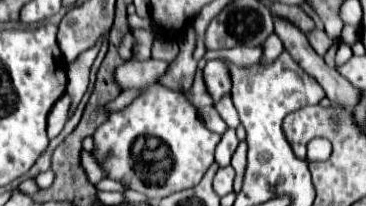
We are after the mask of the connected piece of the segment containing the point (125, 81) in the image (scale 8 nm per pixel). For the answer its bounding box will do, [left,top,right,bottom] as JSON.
[116,59,168,89]

